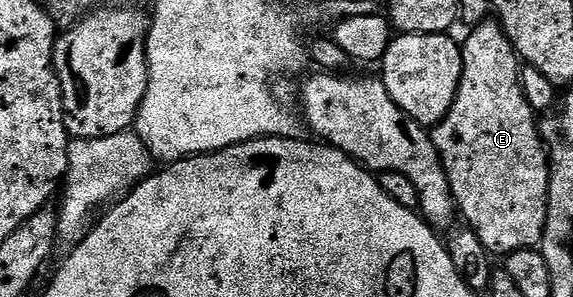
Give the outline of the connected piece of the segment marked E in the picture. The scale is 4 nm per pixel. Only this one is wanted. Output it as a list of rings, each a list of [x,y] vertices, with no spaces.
[[[489,19],[480,25],[473,25],[469,33],[472,34],[465,41],[462,41],[460,51],[462,55],[462,75],[458,83],[456,98],[448,114],[431,130],[430,136],[444,164],[444,170],[450,183],[452,200],[456,202],[459,216],[462,215],[468,220],[465,221],[467,228],[473,229],[478,235],[478,239],[482,239],[482,243],[487,247],[489,254],[496,255],[496,253],[501,253],[501,255],[507,255],[519,249],[531,249],[539,246],[542,239],[544,228],[546,227],[546,207],[548,206],[548,155],[544,147],[544,140],[540,137],[537,114],[530,107],[530,103],[524,97],[524,92],[520,86],[522,62],[516,52],[516,48],[513,47],[510,39],[505,35],[504,28],[501,27],[499,20]]]

